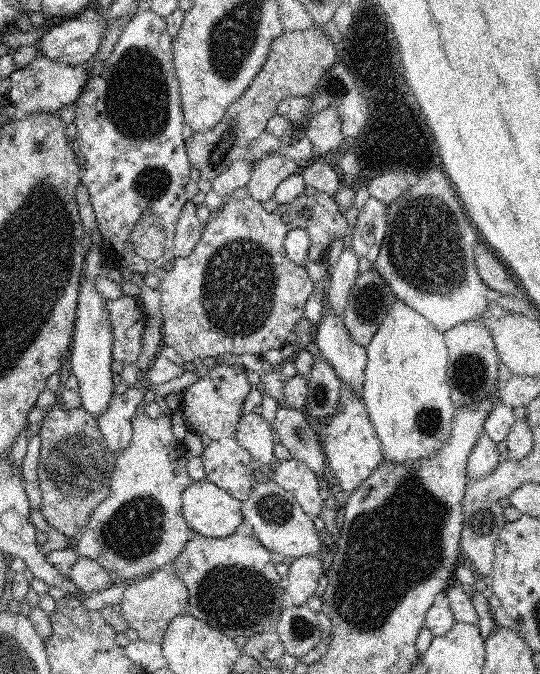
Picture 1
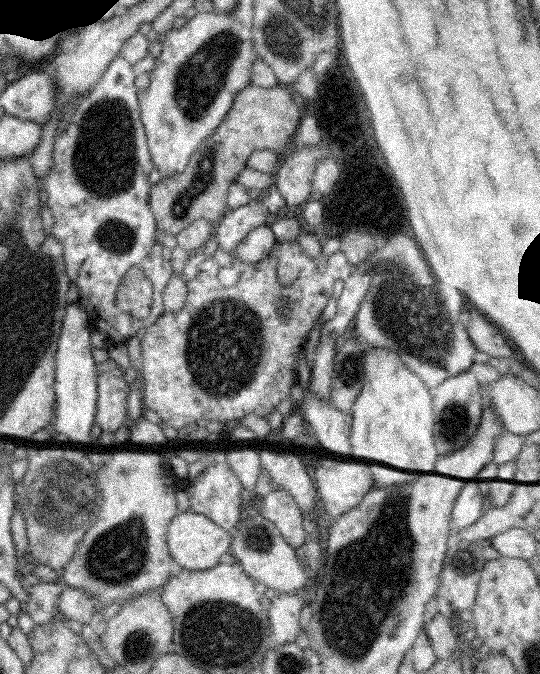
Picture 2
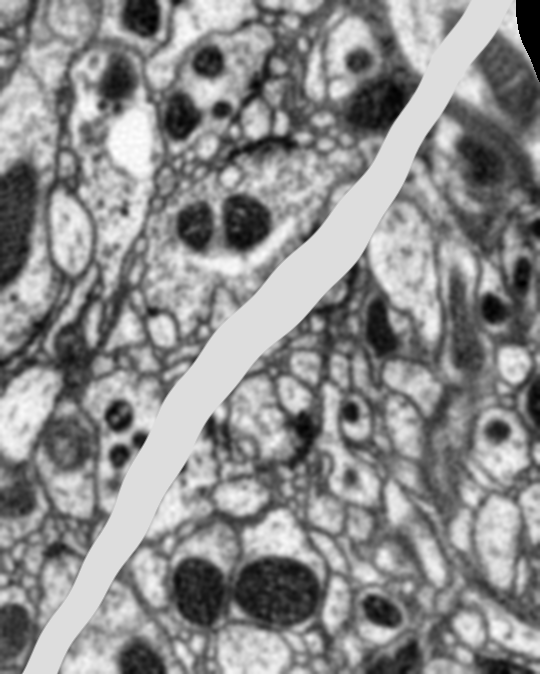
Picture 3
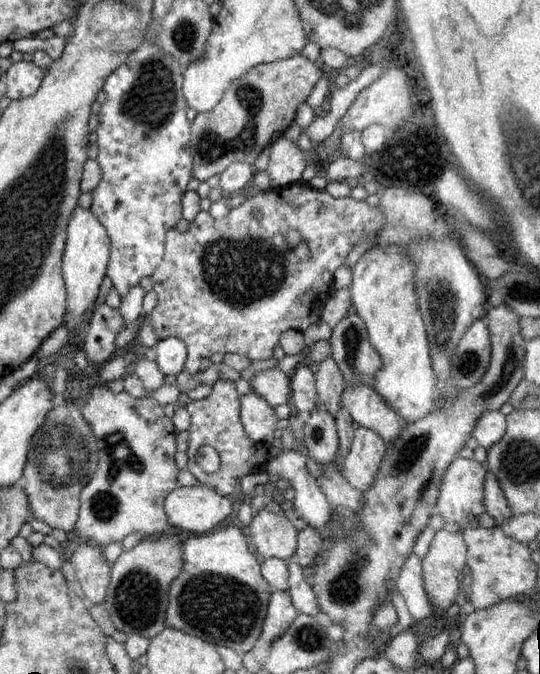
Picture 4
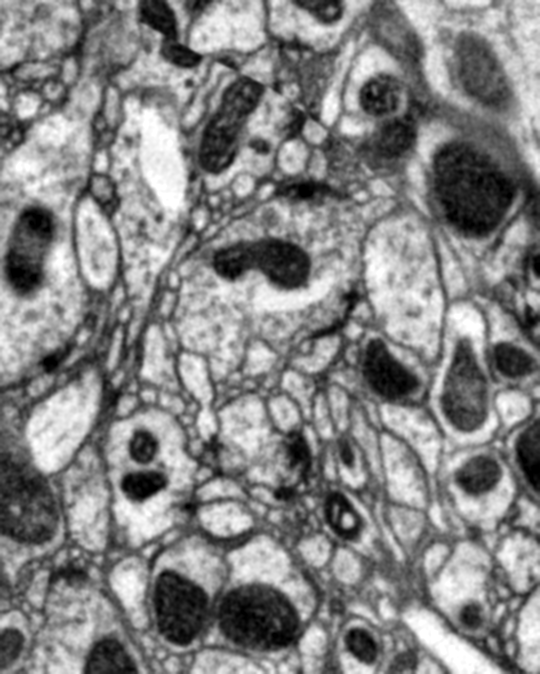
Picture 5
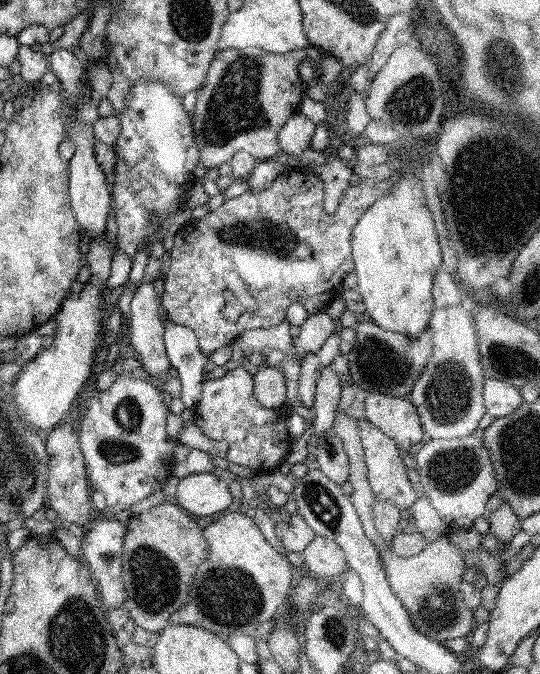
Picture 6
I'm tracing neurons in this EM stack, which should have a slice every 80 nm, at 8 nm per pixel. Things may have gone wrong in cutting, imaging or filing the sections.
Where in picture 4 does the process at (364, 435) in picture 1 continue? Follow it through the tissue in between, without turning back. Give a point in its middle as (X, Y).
(361, 468)

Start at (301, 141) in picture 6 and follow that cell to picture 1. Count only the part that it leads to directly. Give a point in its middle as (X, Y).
(267, 174)

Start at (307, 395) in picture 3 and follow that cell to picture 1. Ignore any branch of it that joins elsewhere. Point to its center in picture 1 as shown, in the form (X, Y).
(254, 434)

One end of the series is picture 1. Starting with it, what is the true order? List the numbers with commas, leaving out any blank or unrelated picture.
1, 2, 4, 3, 5, 6

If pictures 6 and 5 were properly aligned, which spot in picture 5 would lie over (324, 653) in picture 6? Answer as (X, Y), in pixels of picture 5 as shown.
(358, 668)

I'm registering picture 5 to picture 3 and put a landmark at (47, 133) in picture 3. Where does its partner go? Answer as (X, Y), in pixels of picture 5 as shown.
(84, 159)

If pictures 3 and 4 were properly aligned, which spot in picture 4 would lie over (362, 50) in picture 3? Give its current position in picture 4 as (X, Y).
(401, 103)

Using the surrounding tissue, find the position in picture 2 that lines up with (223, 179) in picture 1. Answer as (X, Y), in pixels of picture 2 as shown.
(188, 235)

